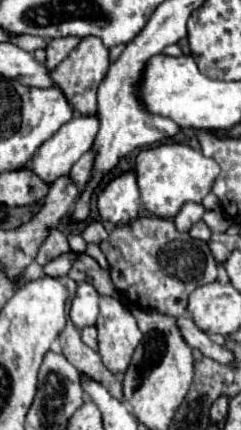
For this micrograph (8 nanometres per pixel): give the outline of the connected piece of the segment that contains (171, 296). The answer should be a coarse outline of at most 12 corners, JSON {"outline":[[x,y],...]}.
{"outline":[[169,218],[117,226],[99,248],[117,290],[183,316],[217,280],[207,242]]}

